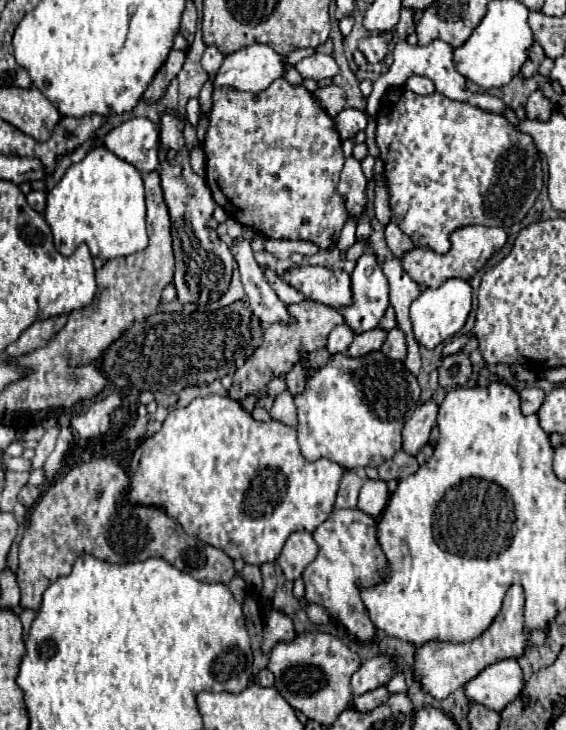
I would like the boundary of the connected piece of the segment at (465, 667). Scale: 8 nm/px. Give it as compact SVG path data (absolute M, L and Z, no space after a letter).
M512 586L504 598L504 604L502 604L502 610L500 614L494 618L494 622L490 624L490 628L478 636L476 640L472 642L466 642L466 644L450 644L450 642L426 642L422 646L416 648L416 656L414 656L414 678L420 682L422 690L434 698L448 698L450 692L454 692L456 688L462 688L466 682L470 682L472 678L476 678L486 666L498 662L498 660L504 660L504 658L520 658L528 646L528 640L526 640L526 634L522 632L522 626L524 626L524 594L522 594L522 588L520 586Z

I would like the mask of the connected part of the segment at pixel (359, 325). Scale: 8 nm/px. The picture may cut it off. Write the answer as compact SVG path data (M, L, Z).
M366 252L358 258L352 272L352 304L338 308L344 324L354 332L362 334L378 328L380 318L388 310L388 282L378 268L376 256Z

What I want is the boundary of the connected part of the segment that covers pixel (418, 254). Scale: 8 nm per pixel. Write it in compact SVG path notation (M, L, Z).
M466 226L466 228L458 228L450 234L450 244L452 246L446 254L436 254L428 248L412 248L402 254L402 258L400 258L402 268L408 272L408 276L414 282L424 284L428 288L438 288L450 278L470 280L474 276L474 272L478 272L486 264L486 260L506 244L506 232L502 228Z

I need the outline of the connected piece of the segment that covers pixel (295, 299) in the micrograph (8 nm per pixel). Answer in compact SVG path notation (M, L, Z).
M264 270L264 274L266 274L266 280L270 282L270 286L276 290L278 298L280 298L284 304L292 306L292 304L300 304L300 302L306 300L306 296L304 296L302 292L298 292L298 290L294 290L292 286L284 284L276 272L272 272L272 270Z

